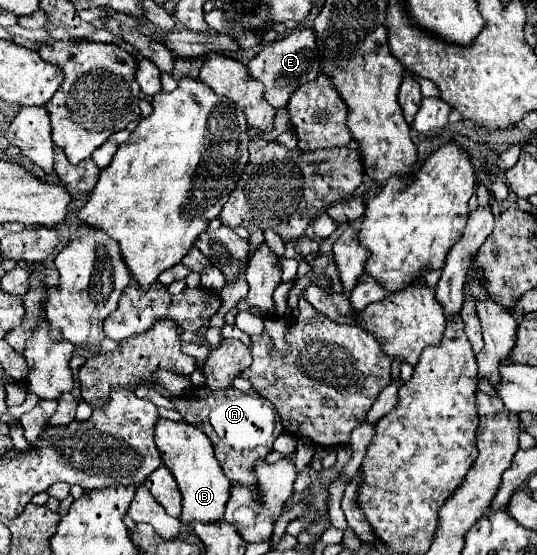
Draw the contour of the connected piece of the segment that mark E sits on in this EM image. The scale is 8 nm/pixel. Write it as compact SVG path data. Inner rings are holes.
M295 28L291 34L275 40L269 46L263 46L263 50L253 56L247 64L249 74L265 84L265 100L273 106L273 108L285 108L287 100L291 98L291 94L317 78L319 68L321 68L321 58L319 58L319 50L317 46L317 36L311 28Z

